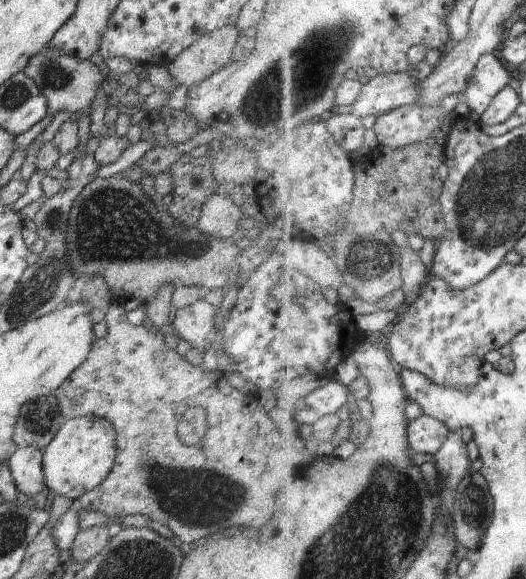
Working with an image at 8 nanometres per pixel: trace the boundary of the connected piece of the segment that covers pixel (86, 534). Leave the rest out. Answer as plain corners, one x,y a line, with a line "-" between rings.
94,526
80,530
70,548
71,559
79,562
92,559
110,543
113,532
108,526

